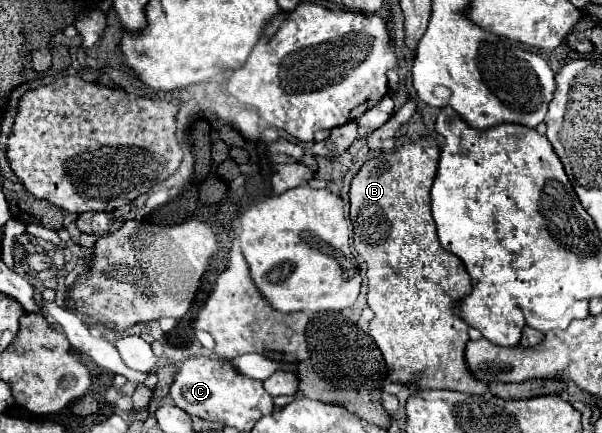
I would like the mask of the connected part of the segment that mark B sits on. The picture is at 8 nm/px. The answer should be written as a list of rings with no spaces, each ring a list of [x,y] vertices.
[[[421,136],[417,142],[399,146],[391,152],[381,152],[377,158],[363,164],[351,182],[349,198],[351,222],[355,228],[355,250],[367,262],[367,304],[375,312],[375,318],[369,322],[369,330],[385,358],[387,374],[393,382],[411,384],[411,390],[447,388],[487,394],[487,384],[477,382],[465,368],[463,352],[469,340],[469,326],[451,312],[453,302],[457,304],[457,300],[471,292],[471,278],[463,262],[441,246],[435,220],[431,218],[429,190],[437,172],[439,152],[439,144],[433,136]]]

